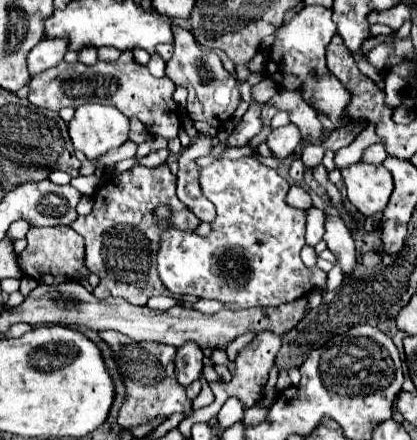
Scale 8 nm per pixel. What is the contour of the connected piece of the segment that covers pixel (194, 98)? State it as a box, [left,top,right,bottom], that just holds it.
[165,26,241,126]

